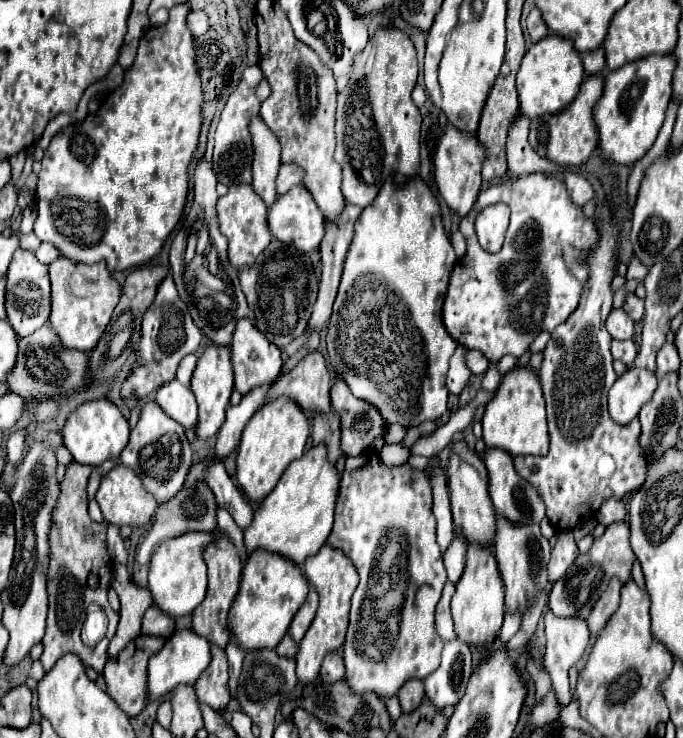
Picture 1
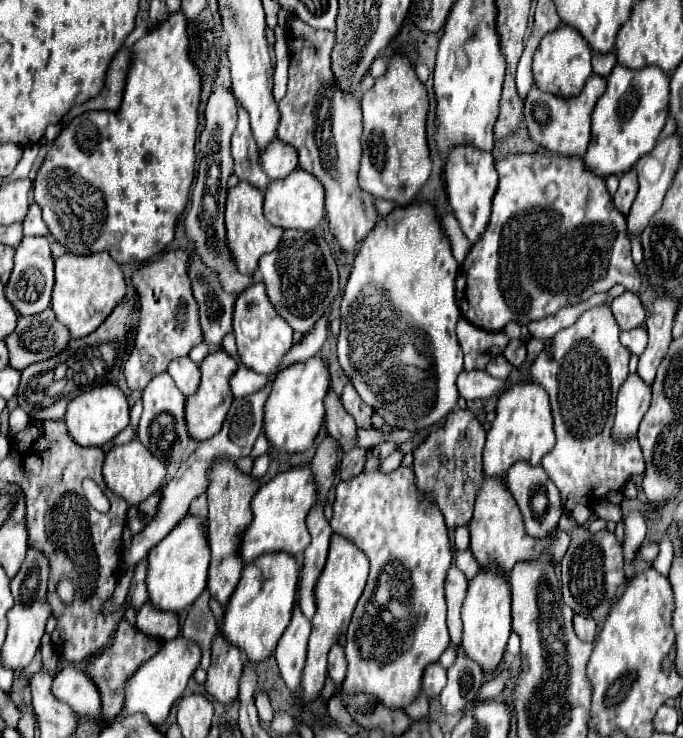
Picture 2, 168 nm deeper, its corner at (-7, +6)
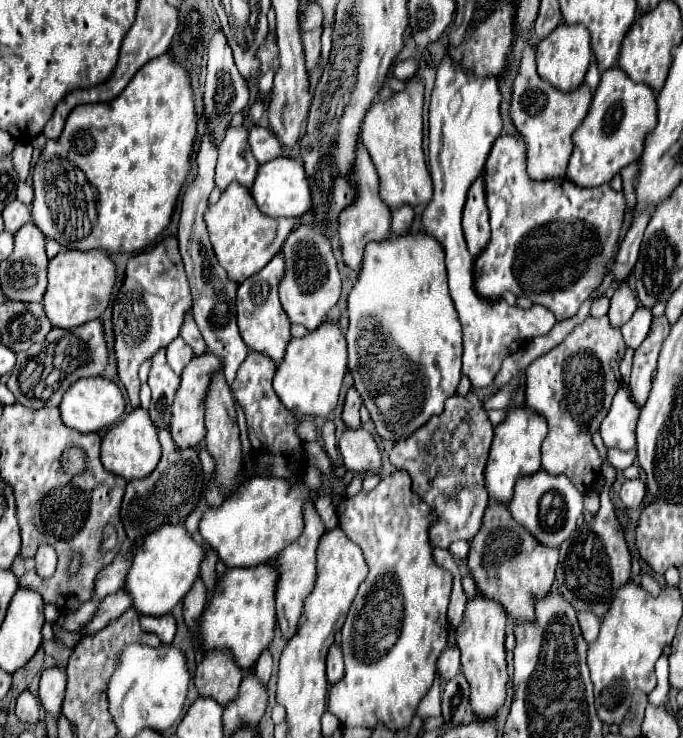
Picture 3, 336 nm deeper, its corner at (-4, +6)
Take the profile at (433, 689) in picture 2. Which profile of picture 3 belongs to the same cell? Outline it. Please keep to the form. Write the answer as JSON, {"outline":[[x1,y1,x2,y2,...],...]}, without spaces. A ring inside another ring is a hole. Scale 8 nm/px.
{"outline":[[448,646,438,660,438,672,442,680,450,680,452,676,458,674,458,670,460,670,460,648]]}

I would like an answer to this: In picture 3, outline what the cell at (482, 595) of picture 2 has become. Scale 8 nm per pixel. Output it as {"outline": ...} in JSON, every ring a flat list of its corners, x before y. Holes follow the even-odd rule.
{"outline":[[476,596,466,604,464,620,458,626,458,648,462,650,462,674,470,684,470,708,478,720,494,720,506,700,506,626,508,616,501,604]]}

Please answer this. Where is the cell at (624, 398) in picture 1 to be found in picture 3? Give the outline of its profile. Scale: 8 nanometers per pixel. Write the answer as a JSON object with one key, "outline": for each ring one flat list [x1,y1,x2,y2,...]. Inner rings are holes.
{"outline":[[620,386,608,416,600,426,602,442,606,448,634,450,636,448,636,422,640,408,632,402,628,386]]}

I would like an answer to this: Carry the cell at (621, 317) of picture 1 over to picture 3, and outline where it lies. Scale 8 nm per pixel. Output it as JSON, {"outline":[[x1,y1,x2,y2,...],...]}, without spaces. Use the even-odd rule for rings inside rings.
{"outline":[[620,284,614,292,614,296,610,298,608,318,612,318,612,326,626,324,632,318,636,308,638,308,638,302,636,302,634,292,628,288,628,284]]}

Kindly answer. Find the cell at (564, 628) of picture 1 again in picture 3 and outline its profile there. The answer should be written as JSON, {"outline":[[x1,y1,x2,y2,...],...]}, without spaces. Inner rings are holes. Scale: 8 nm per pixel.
{"outline":[[578,612,578,622,580,622,582,636,586,638,586,642,594,642,596,636,598,636,600,618,592,616,592,612]]}

